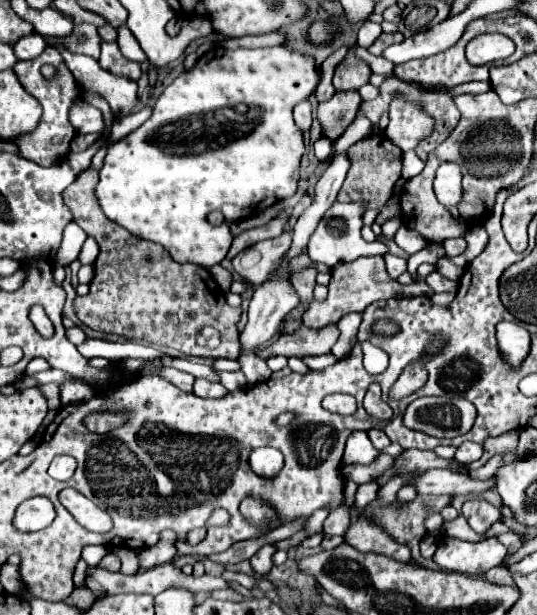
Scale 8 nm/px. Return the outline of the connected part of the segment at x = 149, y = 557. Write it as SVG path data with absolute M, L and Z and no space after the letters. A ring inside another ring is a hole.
M166 531L166 533L162 533L162 539L160 539L158 545L154 545L150 549L142 549L138 553L138 557L140 557L140 569L150 569L150 567L162 565L166 561L172 561L174 555L176 555L174 533Z

